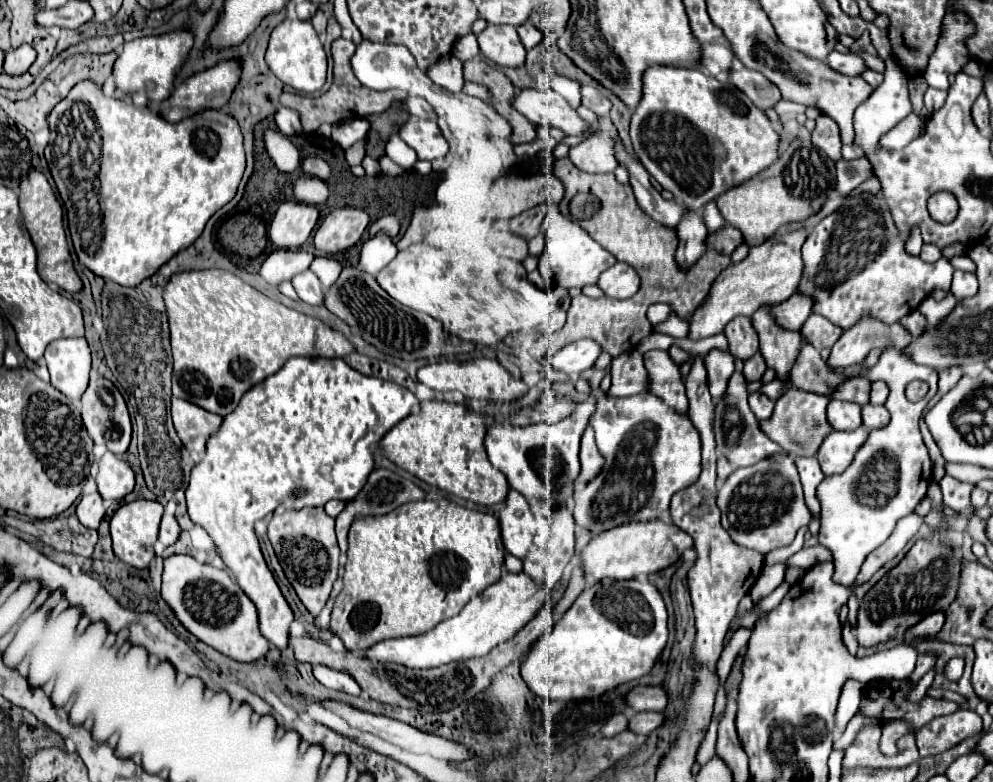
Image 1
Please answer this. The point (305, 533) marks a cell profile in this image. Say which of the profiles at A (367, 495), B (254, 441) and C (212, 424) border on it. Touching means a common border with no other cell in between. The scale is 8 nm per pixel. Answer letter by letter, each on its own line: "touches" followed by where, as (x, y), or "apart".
A: touches (334, 529)
B: touches (305, 507)
C: apart

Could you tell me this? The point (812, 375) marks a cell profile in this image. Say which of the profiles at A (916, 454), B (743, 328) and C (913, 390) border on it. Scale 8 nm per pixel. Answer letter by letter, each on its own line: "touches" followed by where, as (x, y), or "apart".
A: touches (836, 372)
B: apart
C: apart

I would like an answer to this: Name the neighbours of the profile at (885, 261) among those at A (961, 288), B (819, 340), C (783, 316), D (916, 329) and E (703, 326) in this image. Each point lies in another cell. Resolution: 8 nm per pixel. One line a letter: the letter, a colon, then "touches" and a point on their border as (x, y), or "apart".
A: touches (952, 279)
B: touches (829, 320)
C: touches (810, 297)
D: touches (907, 314)
E: touches (803, 261)

